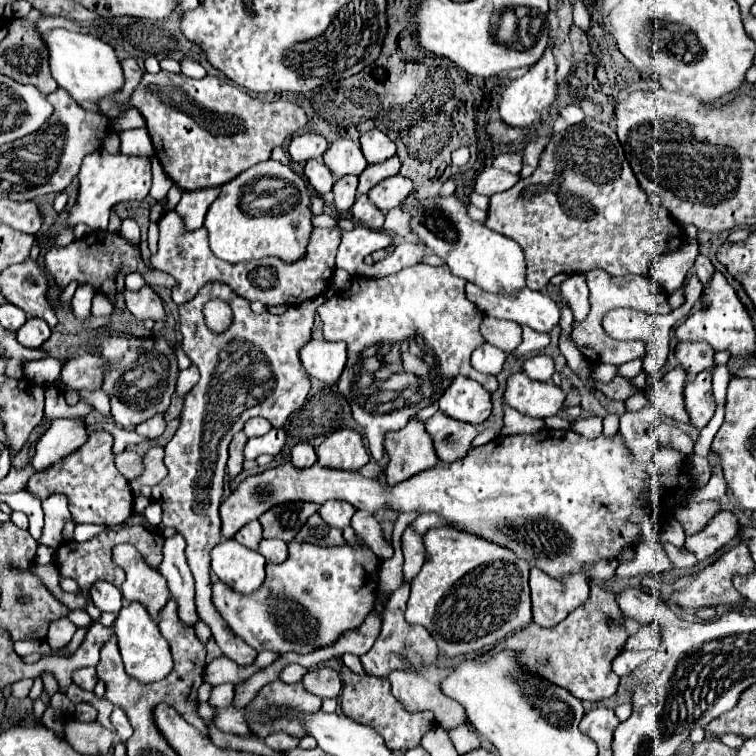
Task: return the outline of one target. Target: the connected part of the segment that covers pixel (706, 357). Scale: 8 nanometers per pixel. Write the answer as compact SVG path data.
M679 342L675 346L675 358L689 376L695 376L713 366L713 348L705 342Z

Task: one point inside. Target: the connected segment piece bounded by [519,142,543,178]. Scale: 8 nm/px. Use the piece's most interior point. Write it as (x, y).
(532, 151)

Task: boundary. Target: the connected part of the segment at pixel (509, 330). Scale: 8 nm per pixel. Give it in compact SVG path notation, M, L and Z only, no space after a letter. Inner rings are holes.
M485 318L481 324L481 334L483 338L501 348L503 352L513 352L521 344L521 326L511 320L501 320L501 318Z

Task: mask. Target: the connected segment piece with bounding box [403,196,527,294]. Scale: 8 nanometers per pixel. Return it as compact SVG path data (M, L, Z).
M413 196L405 202L403 210L411 212L411 228L419 240L427 244L431 252L441 256L455 276L495 294L517 294L525 288L527 266L523 248L515 240L497 234L479 222L471 222L465 204L457 196L433 196L429 200Z

